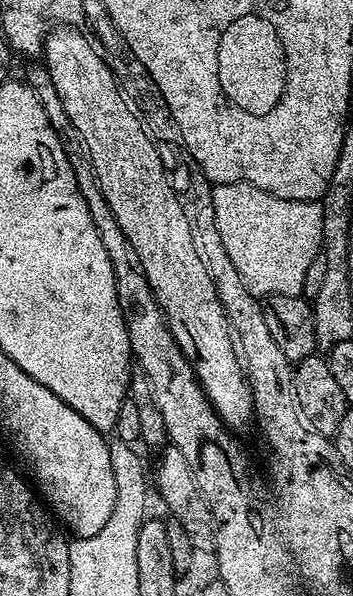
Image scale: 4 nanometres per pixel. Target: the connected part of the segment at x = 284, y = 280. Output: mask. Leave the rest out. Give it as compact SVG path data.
M246 182L216 184L212 187L212 192L215 228L219 232L219 240L223 240L223 248L227 248L227 256L231 256L231 264L235 264L235 272L239 272L245 287L255 296L300 295L309 278L313 261L317 262L322 253L323 208L320 201L283 200Z

